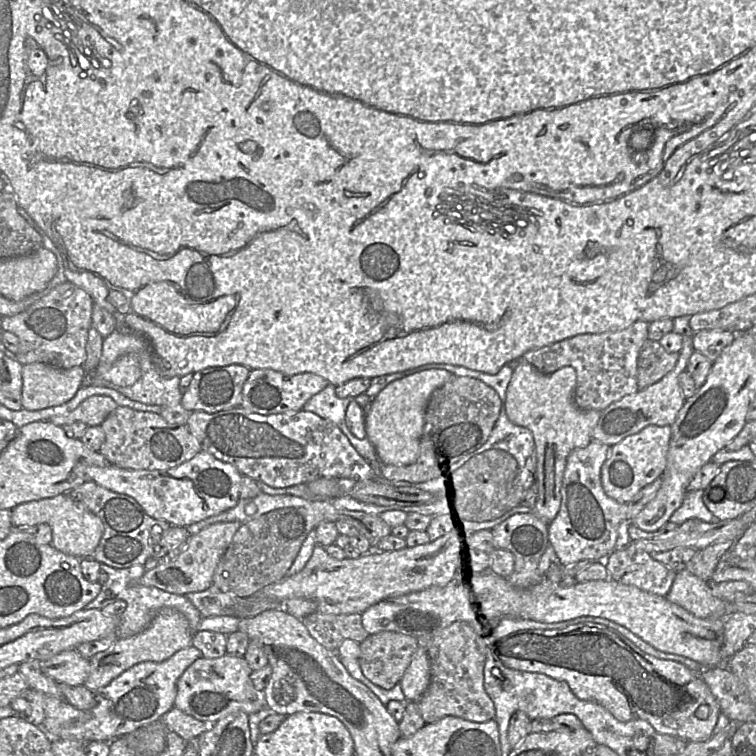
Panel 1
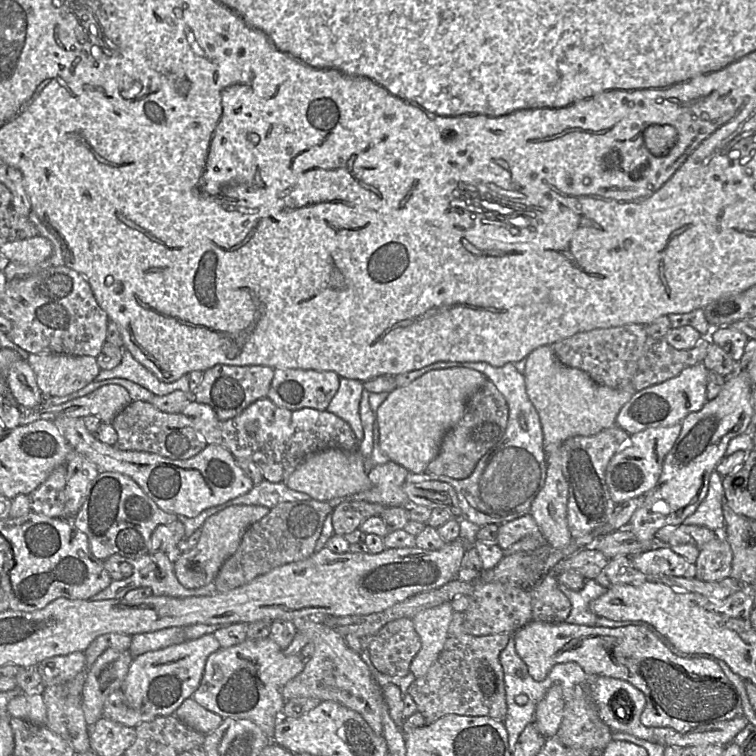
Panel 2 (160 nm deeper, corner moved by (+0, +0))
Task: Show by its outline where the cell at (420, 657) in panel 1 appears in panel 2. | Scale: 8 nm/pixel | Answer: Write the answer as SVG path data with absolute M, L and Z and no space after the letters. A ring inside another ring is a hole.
M451 601L421 610L412 617L421 648L413 658L409 671L416 678L426 674L443 649L454 609Z

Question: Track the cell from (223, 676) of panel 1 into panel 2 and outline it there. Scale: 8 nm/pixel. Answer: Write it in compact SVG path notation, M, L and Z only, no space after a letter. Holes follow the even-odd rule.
M269 636L246 638L241 643L219 648L206 661L203 677L193 699L223 719L249 719L272 740L277 721L286 703L282 688L305 667L306 658L300 654L286 655Z

